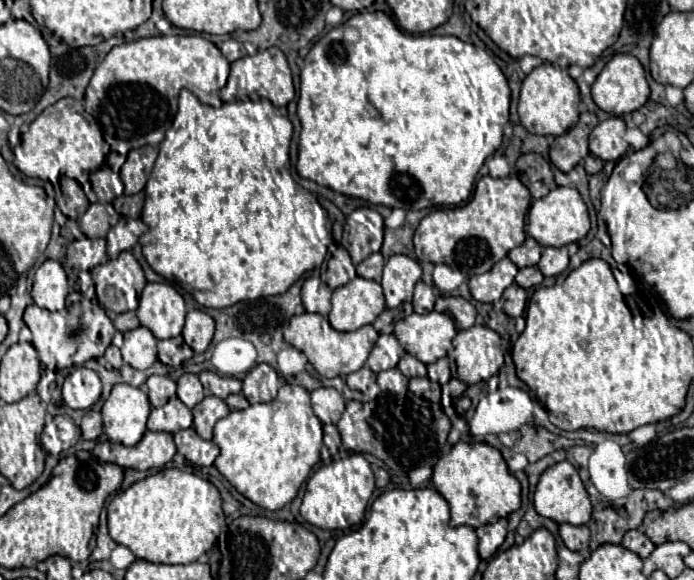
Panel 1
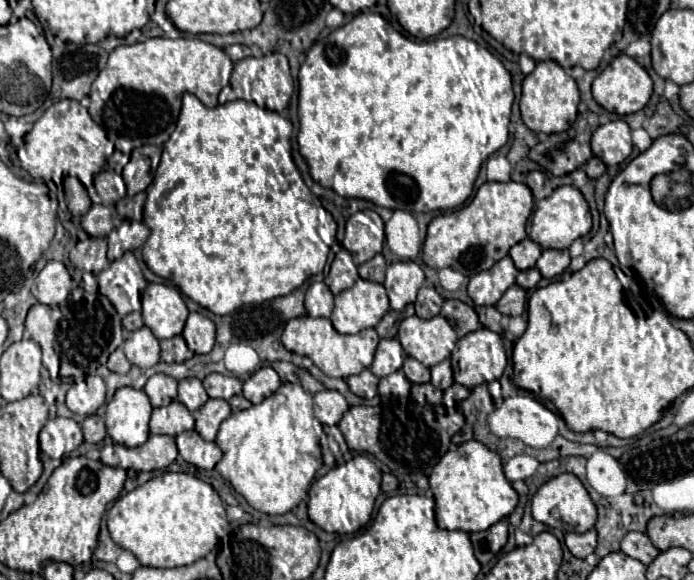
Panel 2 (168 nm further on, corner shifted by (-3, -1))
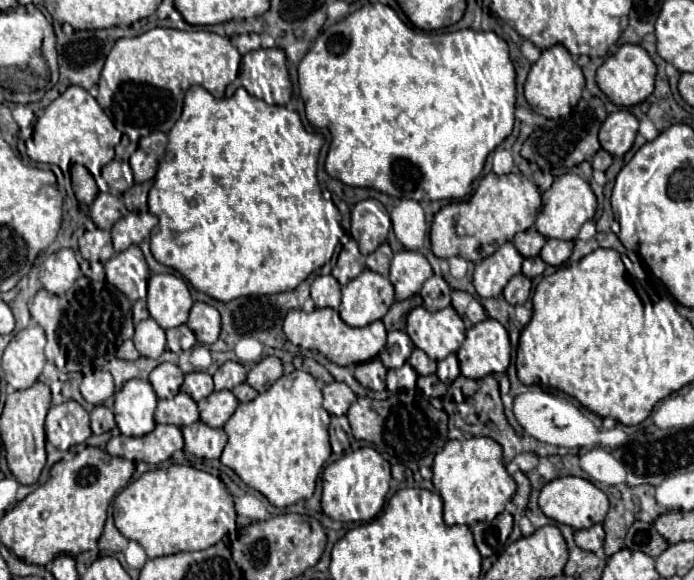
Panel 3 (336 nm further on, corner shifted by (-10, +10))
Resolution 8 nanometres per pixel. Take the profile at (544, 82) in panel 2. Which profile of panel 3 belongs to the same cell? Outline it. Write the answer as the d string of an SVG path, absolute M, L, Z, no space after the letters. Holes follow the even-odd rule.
M554 45L544 49L540 59L532 65L524 85L524 95L534 113L546 119L560 119L560 117L566 117L576 107L576 103L580 101L582 89L584 89L584 75L580 65L572 61L570 53L562 45Z

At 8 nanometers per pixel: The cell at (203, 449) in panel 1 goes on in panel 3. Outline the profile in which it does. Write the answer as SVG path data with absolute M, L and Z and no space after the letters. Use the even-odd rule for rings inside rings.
M196 421L182 429L184 448L202 459L220 459L226 445L226 433L222 428L212 428Z

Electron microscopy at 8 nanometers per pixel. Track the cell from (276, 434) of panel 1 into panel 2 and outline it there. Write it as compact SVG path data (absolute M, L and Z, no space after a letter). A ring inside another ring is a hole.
M281 384L273 396L265 398L261 404L255 404L247 410L235 412L221 422L217 434L217 446L223 452L223 458L215 466L215 470L227 478L233 488L259 512L263 514L287 514L293 506L297 506L309 492L311 482L317 470L323 466L319 436L323 434L323 426L313 414L313 394L305 392L301 384Z

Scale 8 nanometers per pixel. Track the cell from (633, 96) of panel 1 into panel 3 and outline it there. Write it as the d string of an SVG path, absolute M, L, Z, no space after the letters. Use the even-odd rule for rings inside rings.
M620 45L614 55L610 55L596 71L598 87L606 93L606 97L620 107L632 107L636 103L642 103L652 91L654 91L654 77L656 77L656 65L650 59L650 55L640 45Z

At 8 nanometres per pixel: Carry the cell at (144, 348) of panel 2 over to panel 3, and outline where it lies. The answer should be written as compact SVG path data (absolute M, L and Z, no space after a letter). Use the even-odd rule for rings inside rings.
M148 317L136 325L132 341L134 341L136 349L140 351L140 355L150 357L150 359L158 359L166 351L164 329L152 317Z

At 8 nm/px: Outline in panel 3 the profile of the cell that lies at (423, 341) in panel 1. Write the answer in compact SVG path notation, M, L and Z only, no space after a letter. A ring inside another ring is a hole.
M416 307L408 313L406 325L412 343L434 361L458 351L466 333L464 321L452 307L434 313L424 307Z

